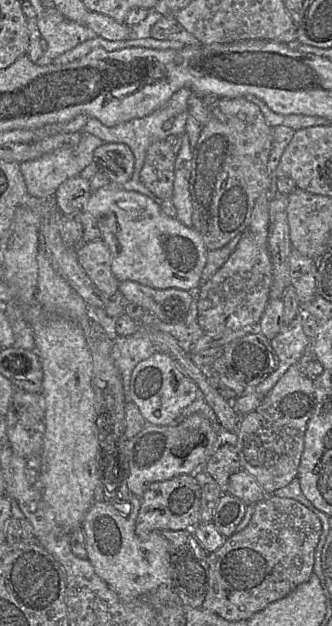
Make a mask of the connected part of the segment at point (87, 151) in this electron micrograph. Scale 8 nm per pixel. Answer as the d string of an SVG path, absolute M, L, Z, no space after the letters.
M81 132L78 145L70 148L58 148L41 157L20 163L20 171L25 180L28 193L37 198L52 198L57 188L67 179L78 176L80 172L93 162L94 150L105 144L100 138Z

